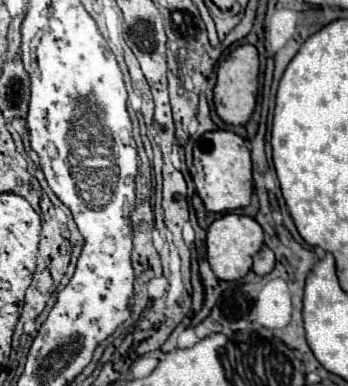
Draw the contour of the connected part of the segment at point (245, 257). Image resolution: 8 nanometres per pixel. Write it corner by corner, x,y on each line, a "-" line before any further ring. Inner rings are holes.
226,213
208,227
206,259
208,259
214,275
222,281
242,279
250,271
252,257
260,251
260,247
262,247
262,227
252,217

